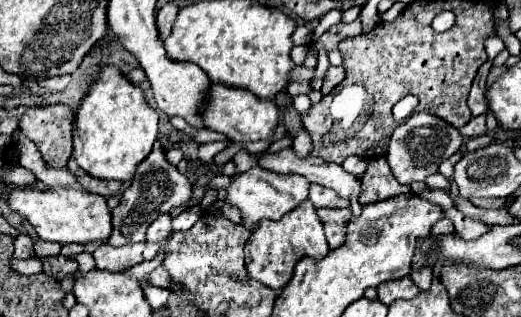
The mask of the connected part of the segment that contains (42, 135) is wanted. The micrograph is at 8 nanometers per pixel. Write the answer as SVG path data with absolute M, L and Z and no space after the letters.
M52 103L30 107L20 127L22 133L36 143L46 165L62 169L72 155L72 121L74 111L68 105Z

